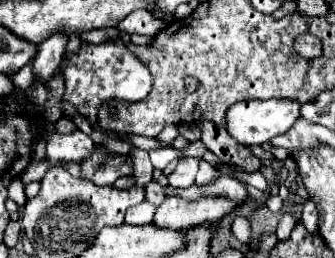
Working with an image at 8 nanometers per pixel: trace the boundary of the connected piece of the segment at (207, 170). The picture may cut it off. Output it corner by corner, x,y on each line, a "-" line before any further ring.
199,158
199,173
197,173
195,185
205,185
205,183
209,183
209,181
215,181
217,177
219,177
217,169
215,169
211,163
207,163
205,159

